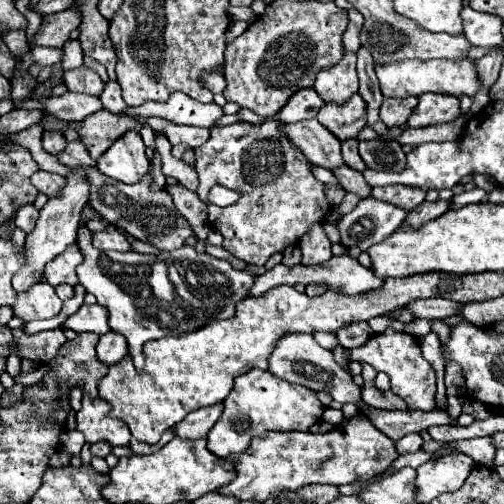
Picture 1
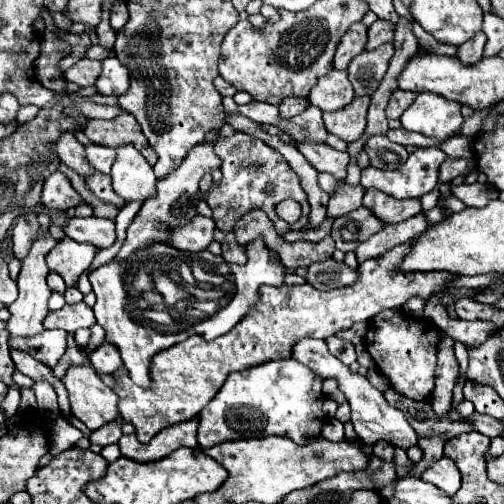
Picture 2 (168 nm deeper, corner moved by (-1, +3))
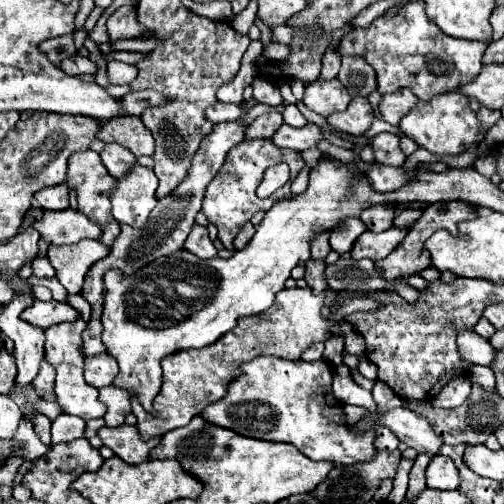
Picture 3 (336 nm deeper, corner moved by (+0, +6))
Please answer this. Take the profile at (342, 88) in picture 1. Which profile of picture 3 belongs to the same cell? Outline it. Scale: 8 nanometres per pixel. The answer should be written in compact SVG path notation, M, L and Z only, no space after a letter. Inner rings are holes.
M337 78L333 80L317 80L313 84L307 84L305 88L305 98L303 104L321 114L321 116L329 116L331 112L341 112L349 106L351 96L345 92L345 88L341 88L341 82Z

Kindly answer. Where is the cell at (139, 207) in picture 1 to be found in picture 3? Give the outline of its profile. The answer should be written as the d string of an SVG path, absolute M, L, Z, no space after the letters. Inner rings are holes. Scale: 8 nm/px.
M201 224L193 226L191 234L185 240L185 250L189 250L191 254L195 254L199 258L205 258L205 260L217 256L217 250L215 250L215 246L207 234L207 228Z

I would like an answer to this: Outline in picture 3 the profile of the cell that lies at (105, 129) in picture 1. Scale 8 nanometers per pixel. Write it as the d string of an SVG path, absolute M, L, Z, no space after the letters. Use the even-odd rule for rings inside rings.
M117 116L111 120L103 120L97 138L103 142L119 142L125 144L135 156L153 156L153 136L143 126L139 116Z

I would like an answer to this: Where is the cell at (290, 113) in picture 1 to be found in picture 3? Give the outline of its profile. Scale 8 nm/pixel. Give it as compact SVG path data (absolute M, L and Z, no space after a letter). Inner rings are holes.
M273 110L273 112L265 112L261 114L245 132L245 138L271 138L277 128L283 124L283 114L281 110Z

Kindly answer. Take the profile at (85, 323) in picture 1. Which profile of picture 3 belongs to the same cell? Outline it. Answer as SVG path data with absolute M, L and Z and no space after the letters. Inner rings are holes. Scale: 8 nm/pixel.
M37 300L37 304L33 304L33 308L27 308L25 312L25 320L41 328L49 328L53 324L63 324L63 322L75 322L79 318L81 318L79 310L75 310L71 304L61 304L57 300L51 302Z

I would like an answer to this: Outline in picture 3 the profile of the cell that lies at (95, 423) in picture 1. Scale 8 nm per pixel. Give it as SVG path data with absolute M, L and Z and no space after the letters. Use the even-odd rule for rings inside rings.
M77 320L73 324L57 324L53 328L47 328L45 330L45 358L55 366L57 370L57 382L55 382L55 394L59 398L59 404L61 408L67 412L67 414L73 414L73 416L79 416L83 420L91 420L91 418L103 418L105 412L107 412L107 406L99 400L99 390L85 384L85 378L83 378L83 362L85 362L85 356L81 352L81 334L85 330L85 322L83 320Z

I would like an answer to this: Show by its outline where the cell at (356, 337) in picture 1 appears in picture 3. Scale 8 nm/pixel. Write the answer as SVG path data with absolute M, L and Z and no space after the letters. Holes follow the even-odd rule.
M333 334L331 338L325 340L325 352L323 352L323 358L333 364L333 366L339 366L341 364L341 358L343 358L343 344L345 344L345 338L341 334Z

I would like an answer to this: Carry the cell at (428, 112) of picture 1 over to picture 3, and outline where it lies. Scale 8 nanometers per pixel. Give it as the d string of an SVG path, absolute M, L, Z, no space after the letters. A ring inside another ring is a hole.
M459 92L449 94L437 94L431 100L419 100L417 106L399 122L399 128L405 136L415 140L419 146L427 148L433 154L451 154L457 156L465 152L471 144L475 144L479 138L483 138L477 122L477 114L469 108L469 100L461 96Z

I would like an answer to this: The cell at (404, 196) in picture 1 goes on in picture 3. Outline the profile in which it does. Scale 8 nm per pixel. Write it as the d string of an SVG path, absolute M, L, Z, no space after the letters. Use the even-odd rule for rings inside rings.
M387 202L387 204L371 204L367 206L363 212L361 212L361 220L365 222L365 226L373 232L381 232L381 230L387 230L393 220L395 220L395 208L399 204L393 204L393 202Z

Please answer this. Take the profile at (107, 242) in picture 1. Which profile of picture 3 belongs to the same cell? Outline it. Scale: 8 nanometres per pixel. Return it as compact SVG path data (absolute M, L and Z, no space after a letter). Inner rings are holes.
M77 210L45 212L33 226L49 244L75 244L83 238L97 240L101 236L101 226Z

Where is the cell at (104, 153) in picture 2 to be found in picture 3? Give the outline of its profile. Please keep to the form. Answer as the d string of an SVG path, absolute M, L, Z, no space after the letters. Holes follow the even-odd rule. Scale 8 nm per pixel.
M113 142L105 144L105 148L101 150L101 160L113 178L121 178L129 170L129 166L135 164L133 152L129 152L125 146L113 144Z

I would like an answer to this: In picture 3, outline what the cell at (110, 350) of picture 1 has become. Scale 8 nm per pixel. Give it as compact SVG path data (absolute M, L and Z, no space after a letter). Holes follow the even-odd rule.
M107 352L85 358L85 380L95 388L109 386L115 380L117 372L119 372L117 360Z

